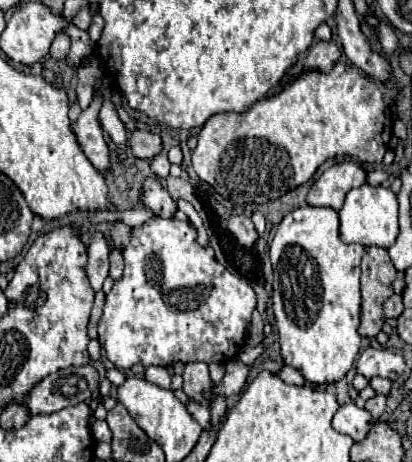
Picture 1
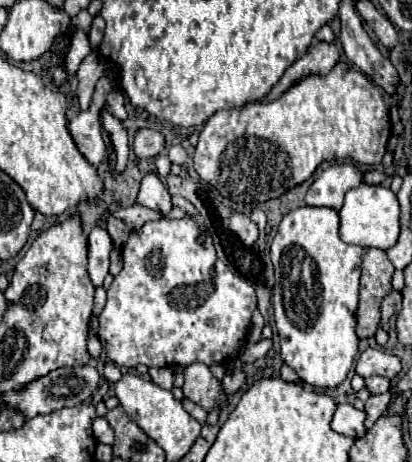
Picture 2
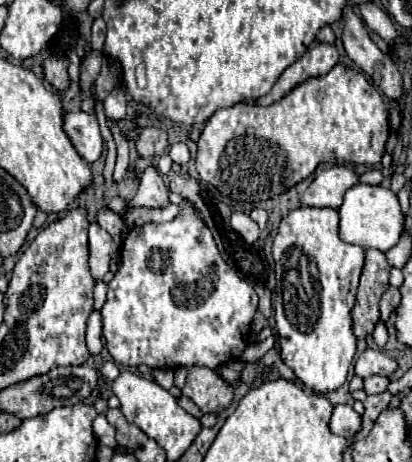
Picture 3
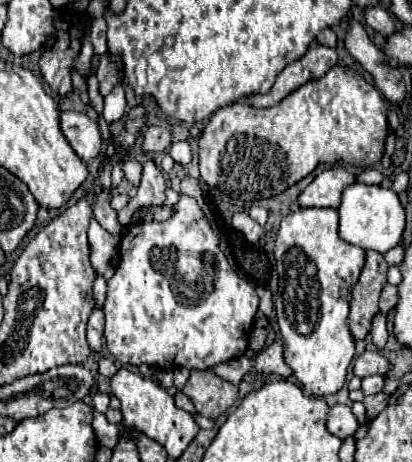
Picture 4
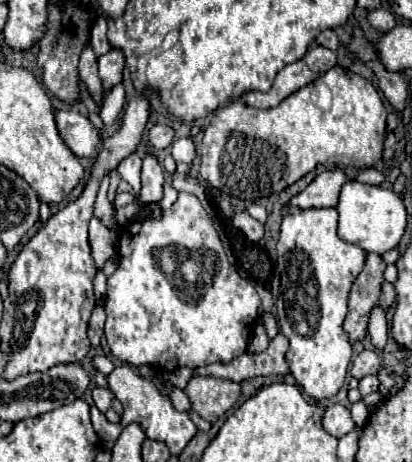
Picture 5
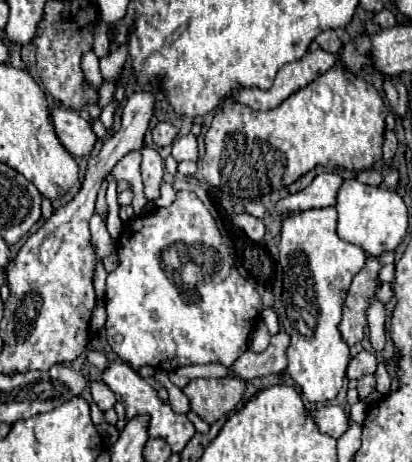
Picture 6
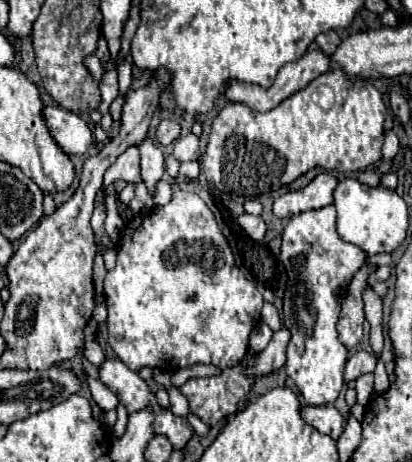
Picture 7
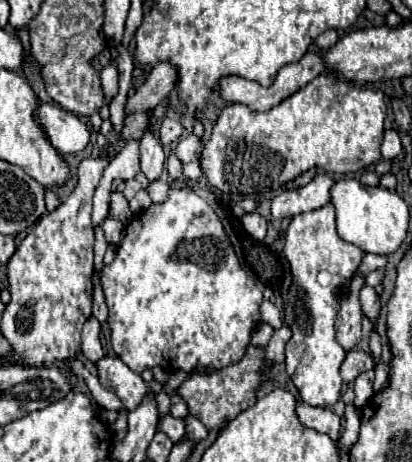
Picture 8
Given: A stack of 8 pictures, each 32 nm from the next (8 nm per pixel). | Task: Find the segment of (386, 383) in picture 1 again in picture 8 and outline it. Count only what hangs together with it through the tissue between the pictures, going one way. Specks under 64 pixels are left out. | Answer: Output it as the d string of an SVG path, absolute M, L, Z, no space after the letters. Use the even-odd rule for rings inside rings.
M362 372L358 378L356 378L356 386L354 386L354 392L356 392L356 400L354 400L354 406L364 406L374 390L372 390L372 382L374 382L374 372Z

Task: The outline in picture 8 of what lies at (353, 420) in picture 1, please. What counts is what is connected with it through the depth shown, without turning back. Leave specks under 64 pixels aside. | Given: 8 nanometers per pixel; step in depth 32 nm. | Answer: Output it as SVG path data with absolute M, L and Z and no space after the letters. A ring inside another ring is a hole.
M298 400L296 412L304 426L318 430L320 434L326 434L332 440L338 440L340 430L342 430L342 418L332 408L314 408L314 406L308 406L306 402Z

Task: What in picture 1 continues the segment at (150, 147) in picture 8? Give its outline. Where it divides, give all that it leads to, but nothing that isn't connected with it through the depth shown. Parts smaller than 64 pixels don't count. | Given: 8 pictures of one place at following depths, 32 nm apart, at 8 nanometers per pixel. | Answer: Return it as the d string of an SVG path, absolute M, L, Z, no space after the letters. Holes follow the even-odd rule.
M148 178L144 184L144 204L162 218L174 218L174 212L178 210L176 202L170 198L170 194L164 190L164 186L156 178Z

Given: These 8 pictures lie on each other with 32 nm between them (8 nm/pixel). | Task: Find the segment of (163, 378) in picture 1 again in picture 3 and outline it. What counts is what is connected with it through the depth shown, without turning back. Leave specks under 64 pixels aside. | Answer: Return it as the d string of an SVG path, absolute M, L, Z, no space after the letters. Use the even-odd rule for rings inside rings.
M156 368L153 370L153 377L157 384L166 390L174 386L174 370L169 368Z

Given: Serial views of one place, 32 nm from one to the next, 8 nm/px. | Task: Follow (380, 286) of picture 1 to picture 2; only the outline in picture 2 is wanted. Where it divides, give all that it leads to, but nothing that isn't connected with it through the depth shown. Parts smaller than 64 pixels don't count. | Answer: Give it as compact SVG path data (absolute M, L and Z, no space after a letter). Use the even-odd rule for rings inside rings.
M368 248L362 258L360 304L356 312L356 334L360 338L372 338L380 328L380 302L392 292L392 274L394 266L386 252L380 248Z

